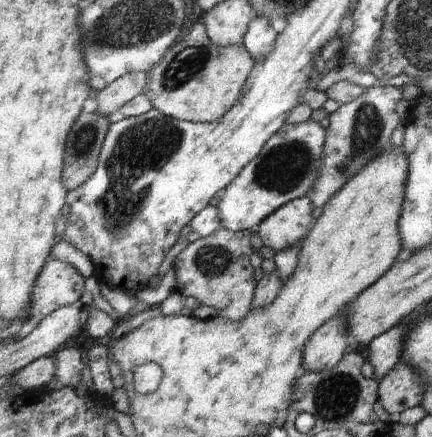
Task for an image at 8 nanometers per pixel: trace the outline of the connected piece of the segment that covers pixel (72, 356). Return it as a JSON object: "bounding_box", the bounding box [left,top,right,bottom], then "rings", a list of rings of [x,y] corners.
{"bounding_box":[43,347,85,391],"rings":[[[62,347],[53,357],[56,362],[56,375],[43,389],[58,391],[65,387],[75,388],[81,382],[81,370],[85,366],[83,359],[81,360],[81,350],[77,347]]]}

